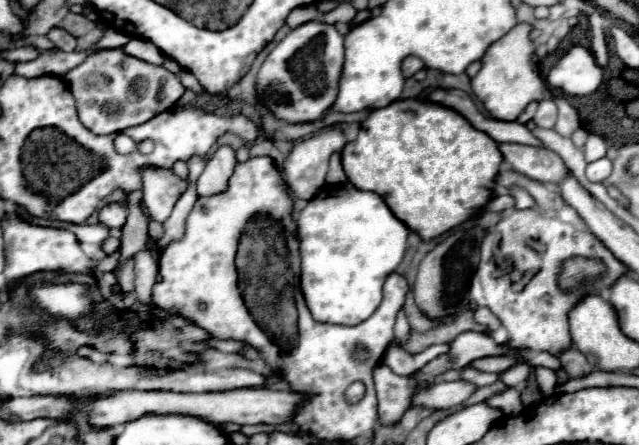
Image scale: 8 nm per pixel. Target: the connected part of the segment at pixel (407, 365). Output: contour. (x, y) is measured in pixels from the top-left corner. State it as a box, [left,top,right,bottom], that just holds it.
[382,345,450,375]

